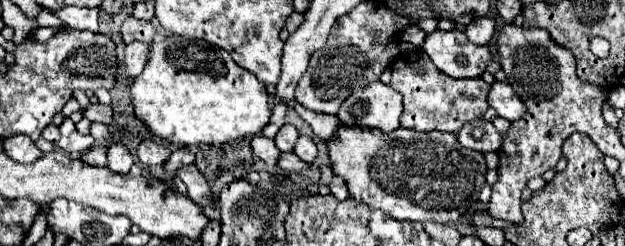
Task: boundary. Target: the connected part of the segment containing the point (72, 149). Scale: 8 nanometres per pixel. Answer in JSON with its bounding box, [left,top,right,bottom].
[57,118,95,156]

